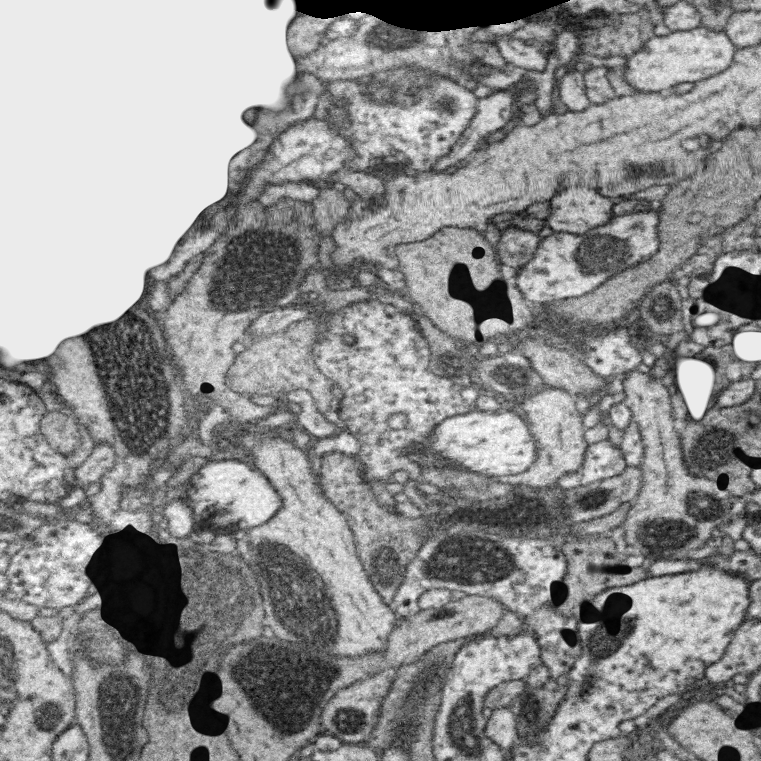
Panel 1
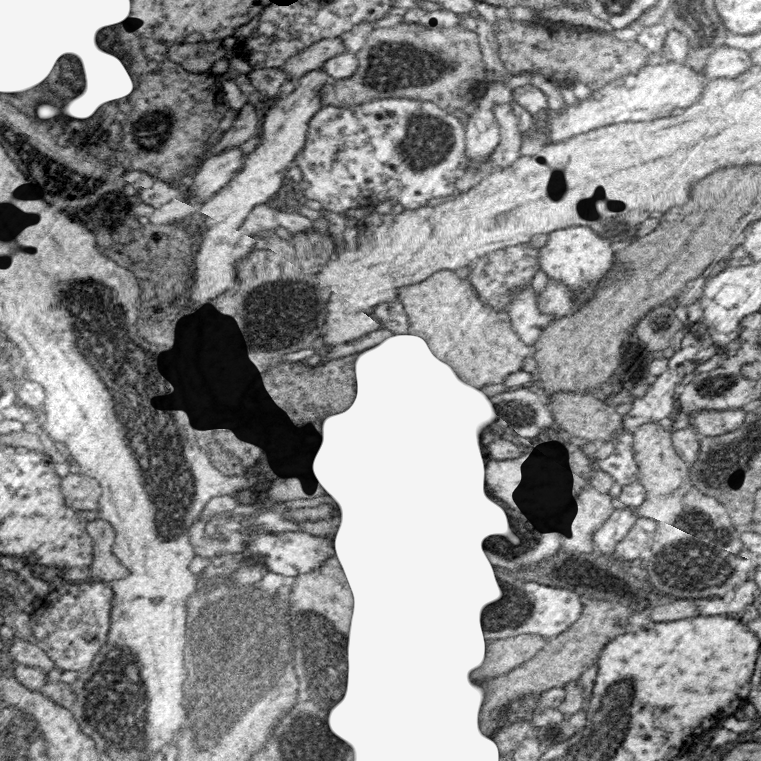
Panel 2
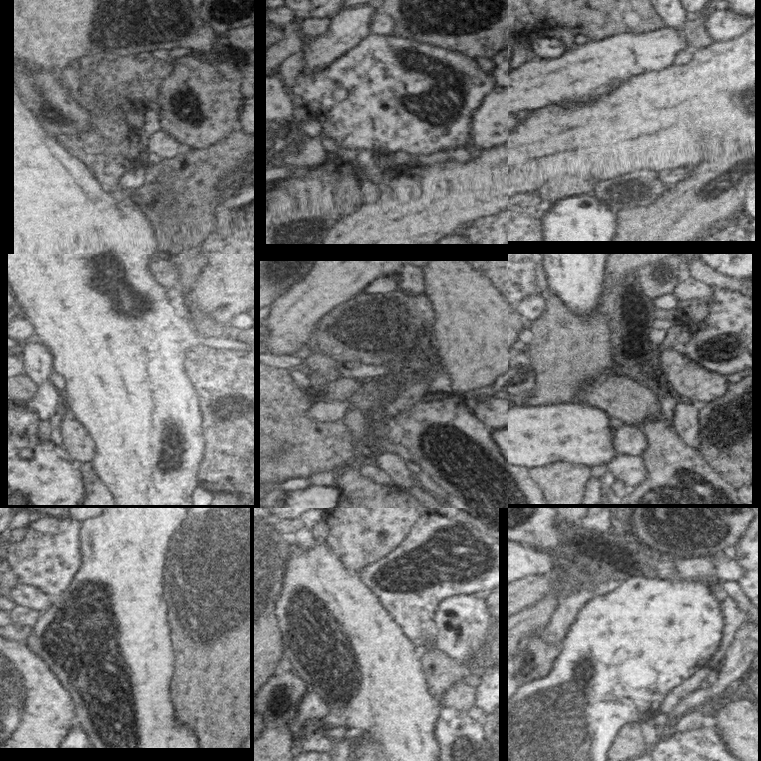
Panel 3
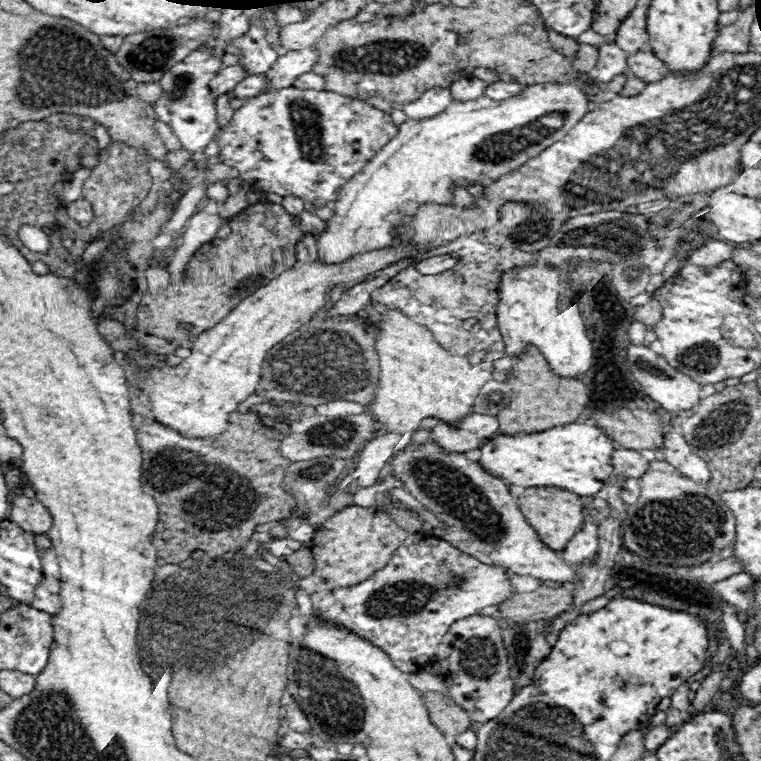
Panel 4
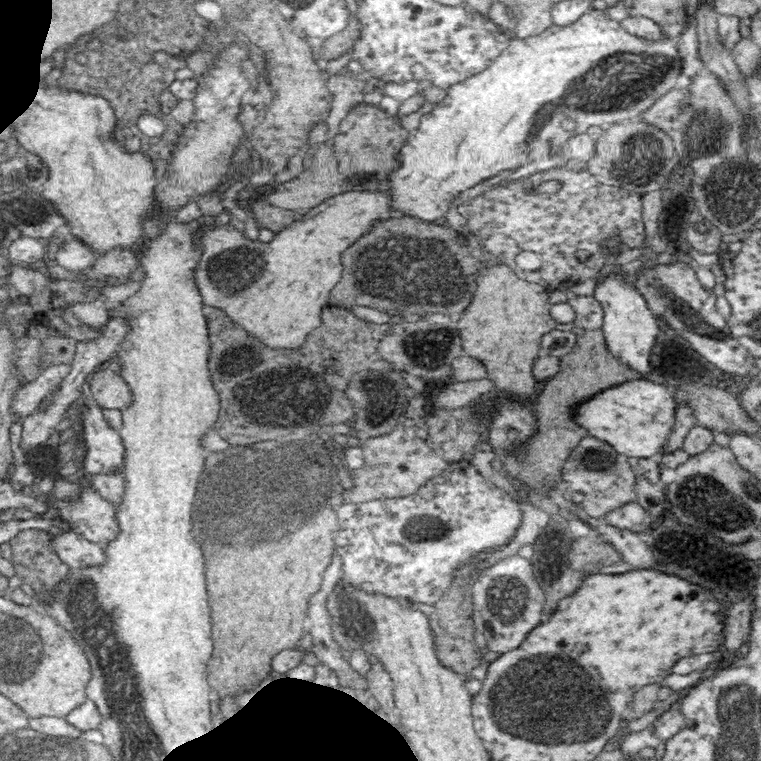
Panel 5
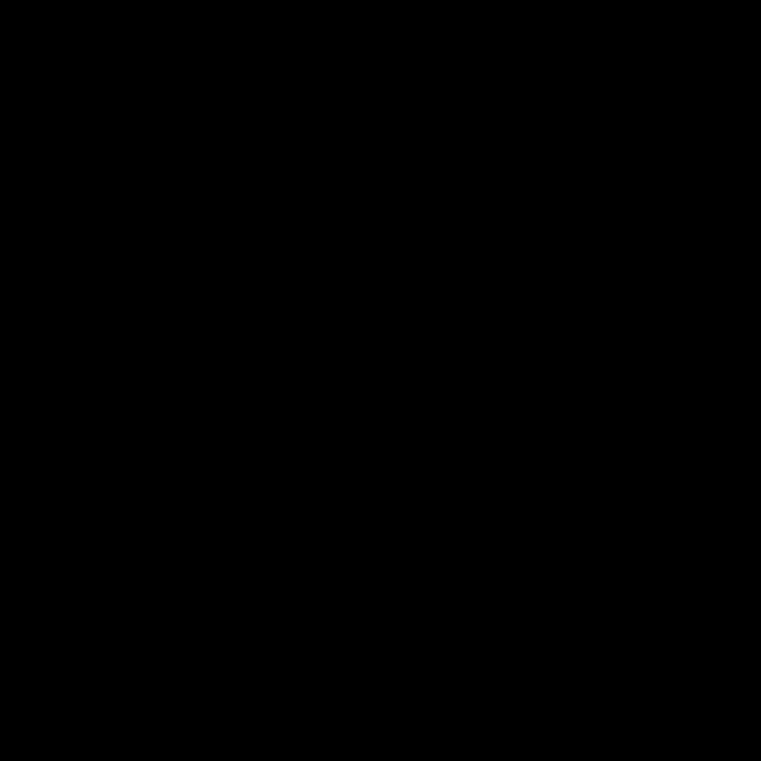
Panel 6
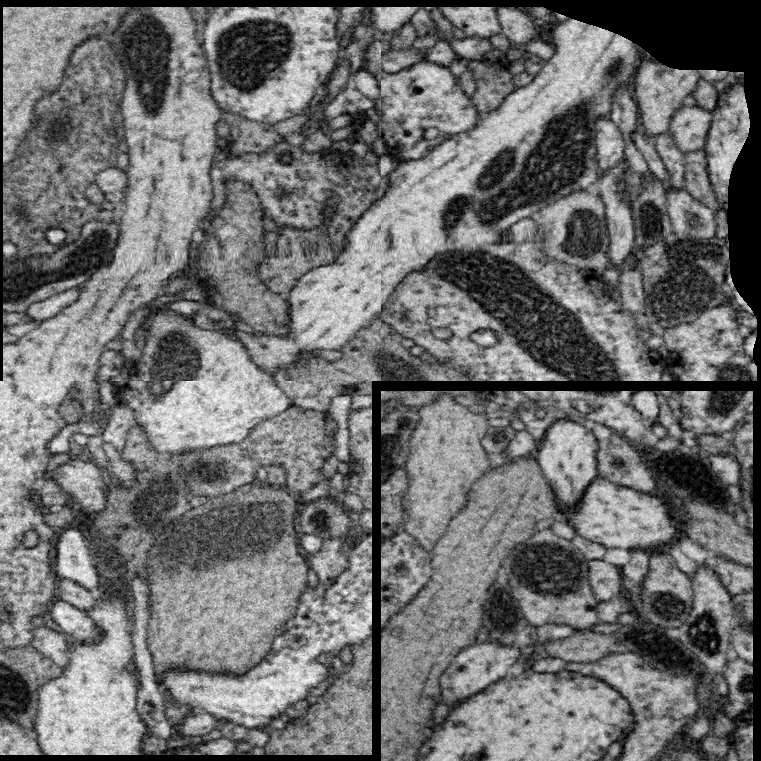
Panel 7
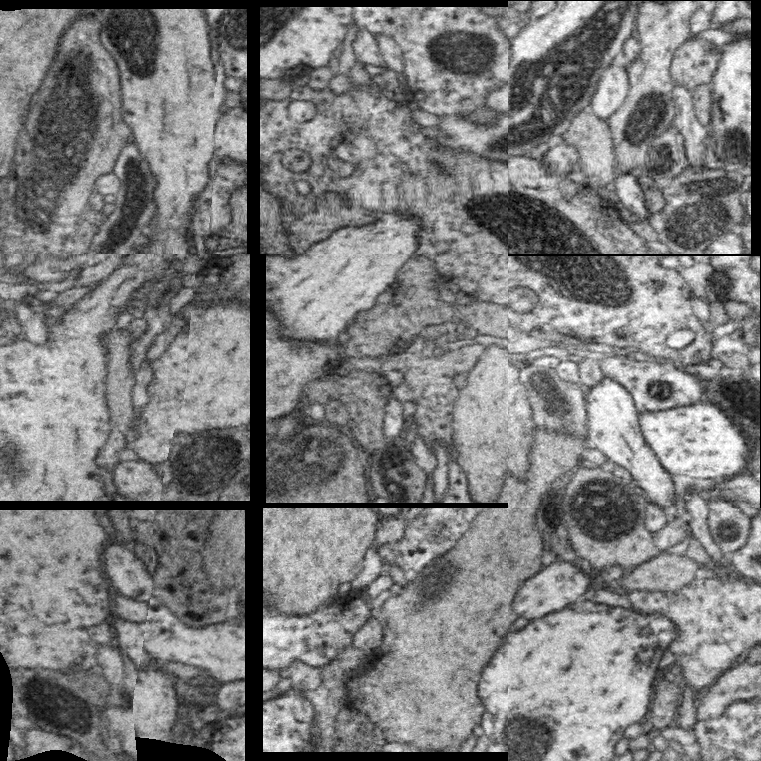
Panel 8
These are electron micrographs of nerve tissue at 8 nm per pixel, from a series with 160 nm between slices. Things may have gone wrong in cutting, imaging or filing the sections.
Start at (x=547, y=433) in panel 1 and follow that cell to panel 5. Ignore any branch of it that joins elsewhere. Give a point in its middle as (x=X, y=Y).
(x=594, y=469)

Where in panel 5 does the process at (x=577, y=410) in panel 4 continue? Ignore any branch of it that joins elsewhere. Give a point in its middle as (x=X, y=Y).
(x=537, y=464)

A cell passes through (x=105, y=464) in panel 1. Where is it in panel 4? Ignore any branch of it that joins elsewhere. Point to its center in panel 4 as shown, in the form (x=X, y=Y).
(x=47, y=600)

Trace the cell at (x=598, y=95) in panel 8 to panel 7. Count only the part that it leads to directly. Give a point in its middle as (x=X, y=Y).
(x=610, y=144)

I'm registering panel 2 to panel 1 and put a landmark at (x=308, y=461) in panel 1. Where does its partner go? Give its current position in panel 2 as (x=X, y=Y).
(x=326, y=513)

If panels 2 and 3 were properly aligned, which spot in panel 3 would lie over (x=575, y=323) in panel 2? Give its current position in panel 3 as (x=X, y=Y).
(x=572, y=287)

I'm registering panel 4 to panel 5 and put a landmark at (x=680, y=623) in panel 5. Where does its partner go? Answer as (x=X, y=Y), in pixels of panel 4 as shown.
(x=659, y=657)

